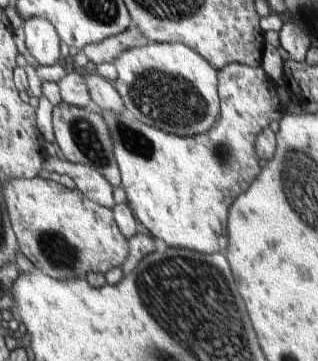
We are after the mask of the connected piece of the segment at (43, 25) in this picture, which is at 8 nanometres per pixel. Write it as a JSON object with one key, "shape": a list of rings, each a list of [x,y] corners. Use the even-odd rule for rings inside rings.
{"shape":[[[35,16],[24,24],[26,52],[41,65],[52,65],[61,59],[61,36],[55,24],[45,16]]]}

